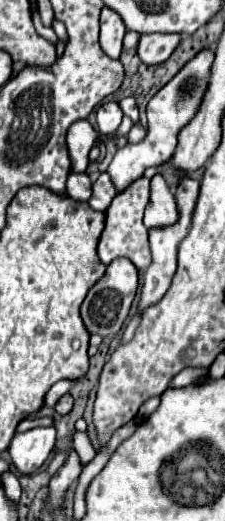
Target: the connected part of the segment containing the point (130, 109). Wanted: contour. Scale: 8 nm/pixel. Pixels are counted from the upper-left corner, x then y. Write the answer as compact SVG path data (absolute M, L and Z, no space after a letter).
M132 96L120 100L120 106L122 106L122 110L124 110L126 116L130 116L134 122L138 122L138 108L136 108L136 100Z

